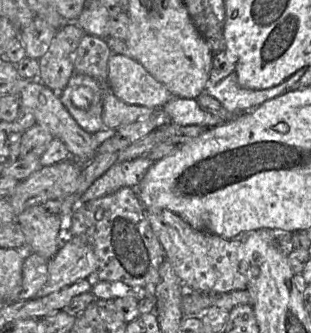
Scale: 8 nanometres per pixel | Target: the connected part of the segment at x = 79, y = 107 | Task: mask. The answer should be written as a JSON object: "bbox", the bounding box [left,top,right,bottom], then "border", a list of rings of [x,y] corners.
{"bbox":[58,72,104,135],"border":[[[74,72],[58,95],[84,131],[92,135],[104,128],[103,89],[92,77]]]}

